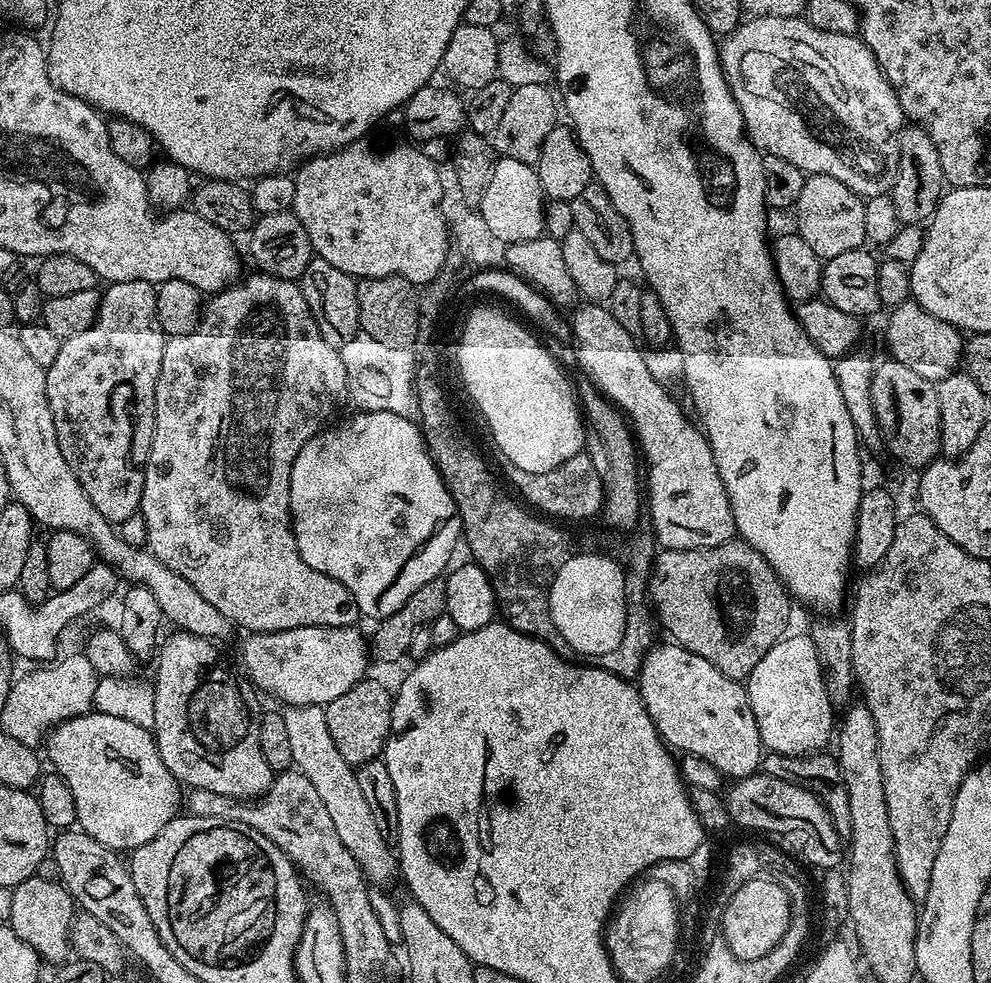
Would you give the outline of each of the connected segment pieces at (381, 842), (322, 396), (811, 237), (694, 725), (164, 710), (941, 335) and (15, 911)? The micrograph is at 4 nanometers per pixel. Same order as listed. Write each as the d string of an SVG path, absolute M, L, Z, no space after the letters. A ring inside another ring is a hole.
M318 704L283 709L284 721L290 741L290 754L295 771L306 774L310 778L314 790L318 790L322 802L326 802L326 811L334 822L334 830L338 830L338 838L342 838L342 846L354 854L358 866L364 869L365 877L373 885L388 884L398 876L398 856L393 845L378 830L374 813L358 787L356 768L342 758L338 746L334 746L334 738L330 738L330 726L326 726L326 714Z
M255 275L249 280L241 279L229 284L227 288L219 289L209 299L213 300L203 305L195 332L165 339L162 370L156 383L156 429L148 461L144 463L144 493L140 499L139 510L142 518L146 518L147 551L151 552L154 558L158 558L158 562L170 566L174 574L182 574L182 578L186 578L186 582L190 582L190 586L194 586L194 590L198 590L198 594L202 594L202 598L206 598L206 602L214 606L214 610L221 612L237 629L245 628L245 633L281 632L294 630L298 626L350 628L361 619L350 590L342 586L342 582L322 574L322 570L313 570L311 566L306 566L306 562L302 562L302 554L298 554L298 546L292 533L290 510L290 470L294 466L294 458L298 458L298 450L302 450L304 443L331 421L328 419L335 414L336 404L346 400L346 365L342 363L340 349L330 346L330 342L322 338L318 322L314 322L310 306L297 281L283 280L277 276Z
M817 172L805 175L802 194L798 194L798 202L794 209L794 215L796 215L795 231L810 245L810 250L814 250L814 254L820 256L821 261L834 258L838 254L846 254L846 250L854 250L865 243L866 210L864 202L865 197L850 190L850 186L838 182L838 178L830 178L826 174L818 174Z
M657 643L648 651L638 677L640 696L654 726L660 731L660 739L677 753L706 758L706 762L710 762L710 766L714 766L725 778L738 781L743 776L753 776L762 764L762 745L745 685L726 678L710 666L706 658L698 658L698 654L686 650L681 644L667 643Z
M176 630L173 633L168 641L165 639L159 645L154 660L156 680L153 690L154 724L151 731L156 738L158 754L162 754L162 762L176 775L181 785L188 788L214 790L214 794L233 796L235 800L251 800L263 796L272 784L274 773L266 758L262 758L262 746L258 742L262 707L256 701L257 689L247 683L236 684L227 662L216 649L219 647L213 641L189 632Z
M911 298L891 309L887 315L888 329L884 336L892 351L889 352L891 359L902 362L902 366L910 366L910 370L933 382L946 379L961 367L965 341L961 329L955 328L950 322L942 322L942 318L934 318L934 314Z
M38 874L26 878L12 889L14 907L10 910L8 924L40 956L41 961L59 965L69 959L72 943L72 921L78 915L78 905L59 880L47 880Z

